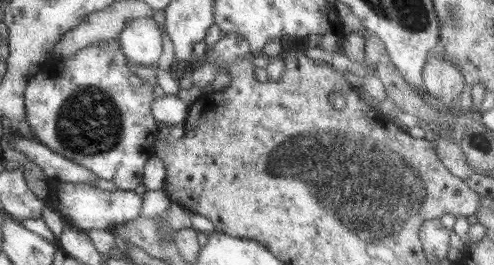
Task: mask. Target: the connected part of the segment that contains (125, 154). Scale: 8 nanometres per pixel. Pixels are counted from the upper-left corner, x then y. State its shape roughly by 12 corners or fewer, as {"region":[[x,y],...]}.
{"region":[[119,38],[26,85],[35,138],[119,190],[143,182],[153,86]]}

